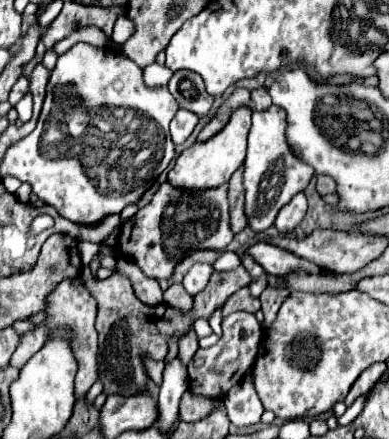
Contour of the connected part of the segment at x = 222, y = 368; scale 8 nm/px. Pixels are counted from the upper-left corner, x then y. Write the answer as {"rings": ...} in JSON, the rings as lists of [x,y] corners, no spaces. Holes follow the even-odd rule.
{"rings":[[[237,311],[225,317],[221,325],[223,325],[223,337],[213,347],[199,349],[193,355],[191,363],[187,365],[191,391],[203,397],[211,397],[211,399],[221,399],[233,383],[245,377],[245,371],[255,363],[255,355],[259,351],[259,343],[263,335],[263,329],[259,321],[255,319],[255,315],[247,311]],[[241,331],[247,331],[247,335],[241,337]]]}

